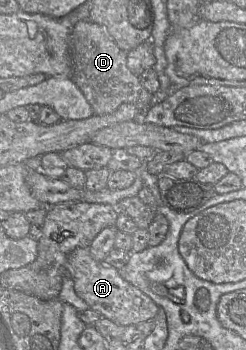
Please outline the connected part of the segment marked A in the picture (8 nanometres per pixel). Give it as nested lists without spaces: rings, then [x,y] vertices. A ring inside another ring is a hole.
[[[89,248],[74,249],[68,255],[68,264],[76,294],[102,317],[121,326],[135,325],[156,318],[159,306],[149,296],[127,282],[120,275],[119,270],[97,261]]]

